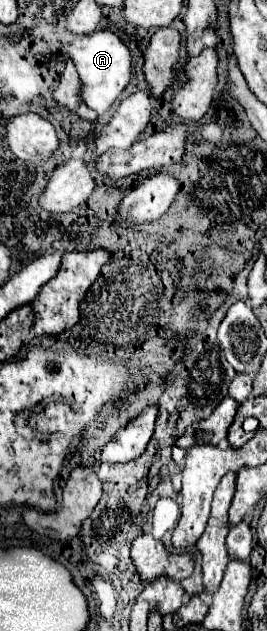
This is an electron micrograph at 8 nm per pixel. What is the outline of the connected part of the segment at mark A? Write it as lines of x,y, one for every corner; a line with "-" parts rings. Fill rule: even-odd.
95,31
91,35
75,37
71,43
67,43
65,53
73,61
77,73
79,73
81,101
89,109
93,109
97,115
105,113
115,103
119,93
127,87
127,83
133,75
133,61
131,61
131,53
129,53
127,45
111,31

